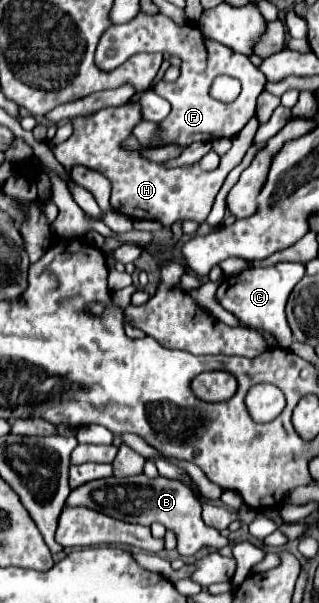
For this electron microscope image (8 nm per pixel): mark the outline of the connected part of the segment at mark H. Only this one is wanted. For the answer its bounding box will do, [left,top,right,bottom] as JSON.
[55,103,227,227]

